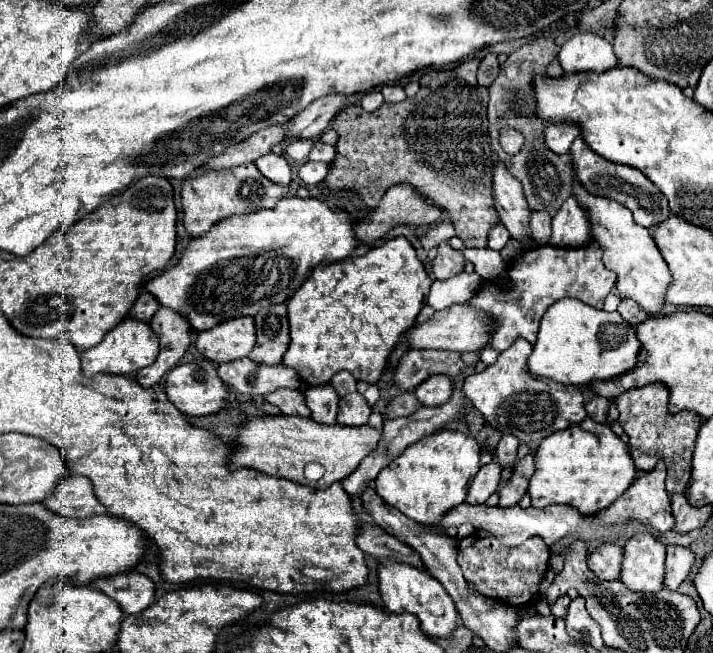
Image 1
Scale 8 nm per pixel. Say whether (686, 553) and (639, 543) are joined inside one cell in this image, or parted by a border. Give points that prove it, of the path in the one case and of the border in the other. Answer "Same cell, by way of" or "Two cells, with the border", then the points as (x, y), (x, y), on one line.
Two cells, with the border (665, 589), (664, 578), (666, 577), (666, 546)

